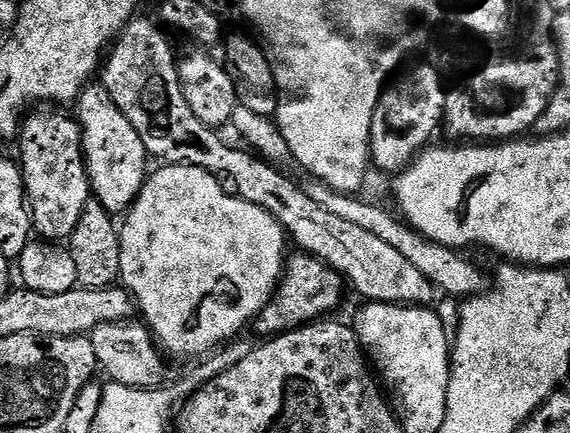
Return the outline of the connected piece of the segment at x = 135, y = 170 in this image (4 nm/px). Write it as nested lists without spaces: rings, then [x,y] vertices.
[[[104,84],[86,85],[75,102],[75,108],[75,120],[81,127],[81,150],[85,152],[85,170],[89,176],[92,196],[107,212],[124,215],[136,203],[151,165],[151,158],[143,147],[143,139],[139,139],[139,131],[127,123],[127,115],[115,107],[115,99],[111,99]]]

